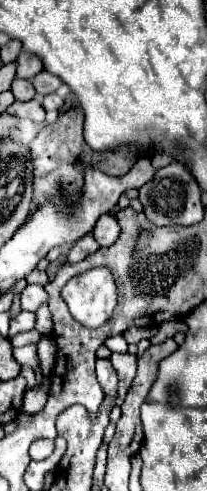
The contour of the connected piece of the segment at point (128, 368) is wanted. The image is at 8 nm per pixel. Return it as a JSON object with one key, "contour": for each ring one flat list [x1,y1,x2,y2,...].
{"contour":[[113,353,111,355,111,363,119,375,119,395,115,400,117,406,121,406,123,399,125,399,125,393,135,377,135,371,137,371,137,357,135,355,129,355,129,353]]}

